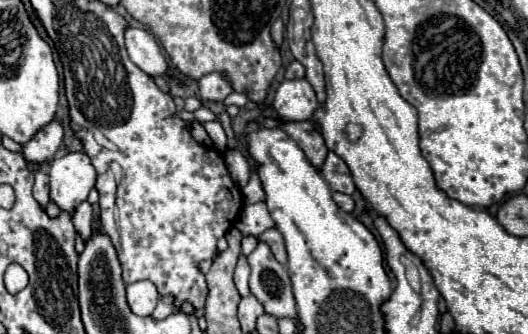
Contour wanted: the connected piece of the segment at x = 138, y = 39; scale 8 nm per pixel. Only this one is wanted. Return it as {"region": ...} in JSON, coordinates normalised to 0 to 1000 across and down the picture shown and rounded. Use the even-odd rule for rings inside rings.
{"region":[[[246,81],[239,93],[239,141],[242,141],[246,177],[280,225],[288,231],[318,225],[318,189],[307,159],[307,141],[295,129],[295,117],[280,93]]]}

